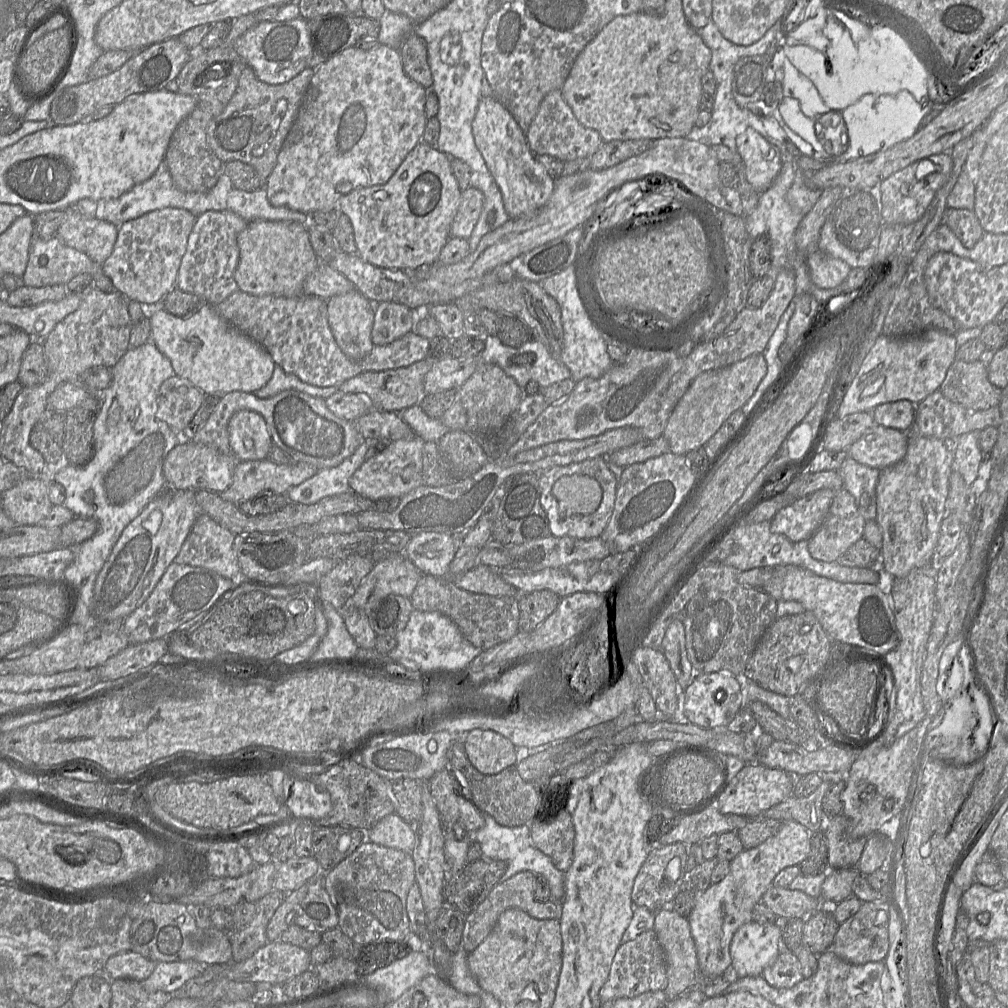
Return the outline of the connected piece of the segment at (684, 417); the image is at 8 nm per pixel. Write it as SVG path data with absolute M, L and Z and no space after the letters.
M753 354L723 368L698 375L672 410L662 436L673 454L686 455L703 447L725 420L751 398L767 372L763 354Z

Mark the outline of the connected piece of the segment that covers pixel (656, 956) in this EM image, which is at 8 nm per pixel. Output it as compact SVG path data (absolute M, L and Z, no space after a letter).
M652 929L641 933L634 940L621 944L613 959L609 977L600 990L599 998L601 1003L618 998L633 998L646 992L663 990L666 984L665 954Z

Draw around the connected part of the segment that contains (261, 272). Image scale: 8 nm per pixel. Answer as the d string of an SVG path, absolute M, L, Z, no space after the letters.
M255 220L248 222L238 235L239 262L234 272L239 290L255 296L298 297L304 294L303 283L320 264L314 252L307 227L296 221Z

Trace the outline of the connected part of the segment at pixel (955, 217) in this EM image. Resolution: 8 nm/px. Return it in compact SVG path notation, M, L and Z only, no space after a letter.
M947 208L942 217L947 225L967 248L973 248L984 235L984 230L972 210Z

